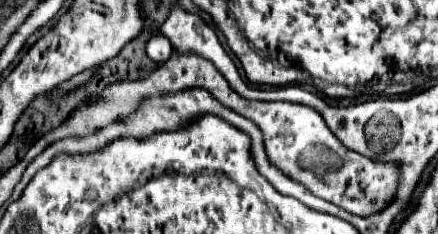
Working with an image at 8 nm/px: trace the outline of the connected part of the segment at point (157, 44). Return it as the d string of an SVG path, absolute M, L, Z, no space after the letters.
M155 35L149 39L147 43L147 55L155 61L155 63L165 63L171 57L171 43L167 43L167 37L163 35Z

